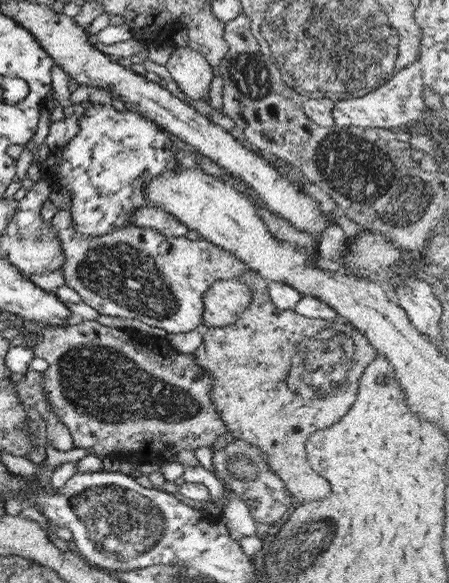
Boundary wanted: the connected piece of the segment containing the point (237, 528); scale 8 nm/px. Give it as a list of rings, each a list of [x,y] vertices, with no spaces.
[[[225,488],[225,494],[228,504],[220,516],[220,521],[228,529],[229,536],[236,542],[242,536],[255,536],[259,532],[260,526],[250,517],[248,506],[227,488]]]

